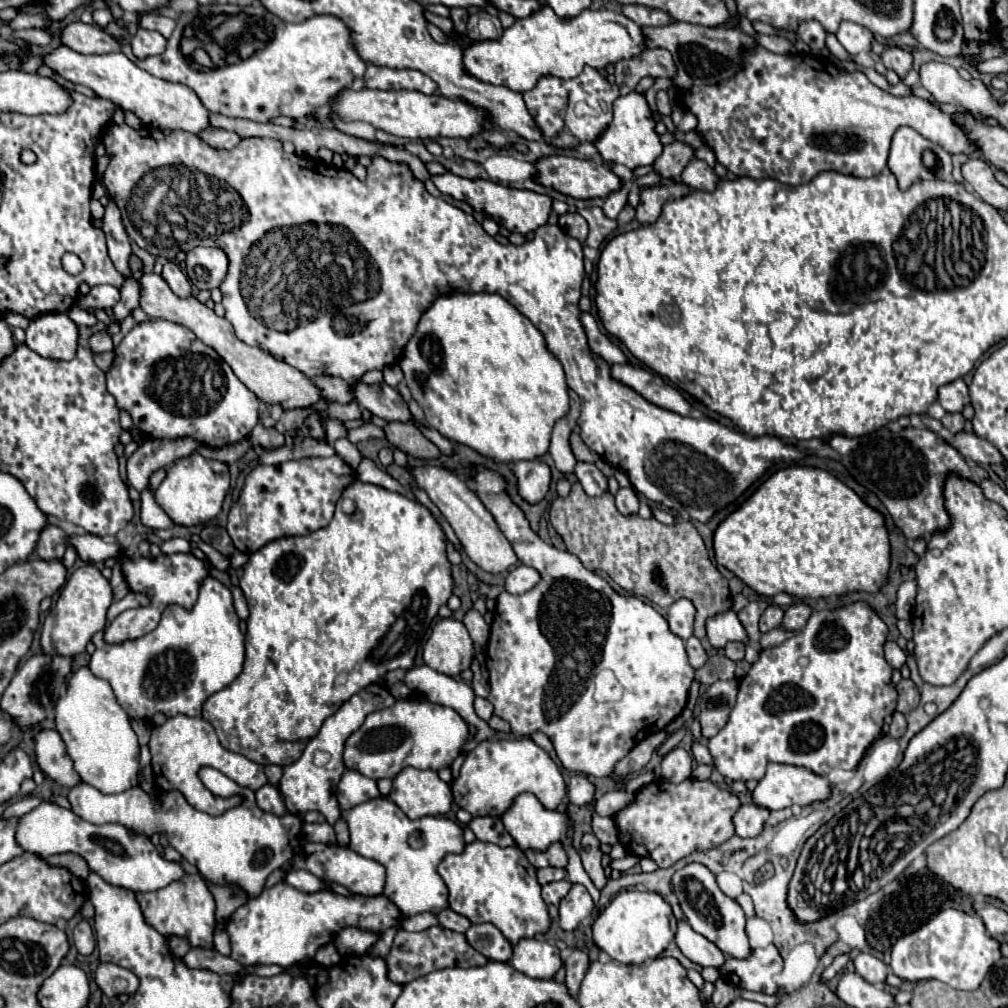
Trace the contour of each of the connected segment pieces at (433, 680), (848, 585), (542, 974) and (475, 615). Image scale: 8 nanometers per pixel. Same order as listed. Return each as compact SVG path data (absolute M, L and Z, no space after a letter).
M428 665L414 667L414 669L406 671L404 683L406 683L410 689L414 689L416 693L420 693L422 697L426 697L428 701L438 703L438 705L444 705L444 707L450 707L450 709L458 711L458 713L464 717L464 721L466 721L466 723L470 723L470 725L474 725L474 727L478 729L478 731L476 731L476 735L466 742L460 752L460 755L454 760L454 763L452 763L452 776L453 780L455 780L459 776L460 768L466 759L468 751L472 751L476 745L478 745L481 741L484 741L484 739L492 739L492 735L494 735L494 731L488 727L488 723L486 723L486 721L482 721L482 719L478 719L478 715L474 713L474 707L472 707L472 703L474 703L474 691L472 691L472 687L470 687L468 683L464 683L462 679L458 679L458 677L448 677L448 675L442 675L442 673L434 671L434 669L430 669Z
M792 465L774 471L716 527L714 557L718 565L732 571L760 595L772 597L782 591L798 599L818 599L848 591L878 591L890 567L890 541L882 515L870 509L850 487L824 469Z
M520 939L514 945L510 963L514 969L534 979L552 979L562 965L560 951L540 939Z
M472 607L472 609L466 611L466 615L464 615L462 621L464 621L464 625L466 625L472 641L474 641L476 645L480 645L482 651L484 651L484 645L486 645L486 641L488 641L488 631L490 631L490 629L488 629L486 621L482 619L482 615Z

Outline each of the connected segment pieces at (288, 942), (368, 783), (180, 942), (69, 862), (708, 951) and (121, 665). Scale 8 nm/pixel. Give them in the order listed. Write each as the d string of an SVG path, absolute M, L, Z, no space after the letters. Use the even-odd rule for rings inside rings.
M280 881L270 889L264 889L258 897L250 899L244 907L240 907L236 913L230 915L228 919L228 933L230 933L230 941L232 941L232 959L242 963L242 965L280 965L280 967L290 967L294 963L302 963L302 961L310 961L314 959L316 951L330 943L338 931L346 925L354 925L358 929L364 931L384 931L392 925L396 925L396 917L400 915L398 907L394 903L390 903L384 895L378 897L362 897L362 895L354 895L354 897L342 897L342 895L334 895L330 891L320 891L314 895L306 895L300 893L298 889L290 887L288 883Z
M346 771L338 783L338 803L344 811L348 811L350 807L356 807L358 803L364 803L364 801L370 801L374 797L378 797L378 787L376 787L376 781L374 779L368 779L364 777L362 773L358 771Z
M170 937L168 939L168 949L172 957L184 957L190 951L190 945L182 937Z
M62 853L62 855L52 855L46 859L50 865L62 865L62 867L68 867L74 875L78 875L80 879L86 879L88 873L90 873L90 867L86 863L86 859L82 859L80 855L74 855L74 853Z
M678 921L678 933L676 933L676 943L680 951L692 961L702 967L714 967L720 969L722 963L726 961L724 953L706 937L698 935L686 921Z
M208 575L200 583L200 591L198 591L198 599L196 599L194 607L190 607L190 609L186 609L182 605L166 607L166 611L162 613L162 619L154 631L150 631L138 639L110 643L110 645L104 641L104 629L98 631L92 637L96 651L92 653L88 669L96 677L106 679L112 685L118 703L126 709L126 713L130 717L150 719L154 713L164 713L166 717L174 717L178 713L198 717L204 701L210 695L214 695L216 691L230 685L242 671L244 635L240 633L238 625L240 625L240 619L234 611L230 589L226 585L222 585L218 579Z

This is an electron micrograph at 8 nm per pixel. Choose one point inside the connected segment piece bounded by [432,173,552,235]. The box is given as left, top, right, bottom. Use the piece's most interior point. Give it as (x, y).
(519, 211)

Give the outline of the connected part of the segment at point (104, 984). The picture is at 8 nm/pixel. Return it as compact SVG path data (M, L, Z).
M100 963L96 969L96 983L108 997L134 993L138 989L138 977L116 963Z

